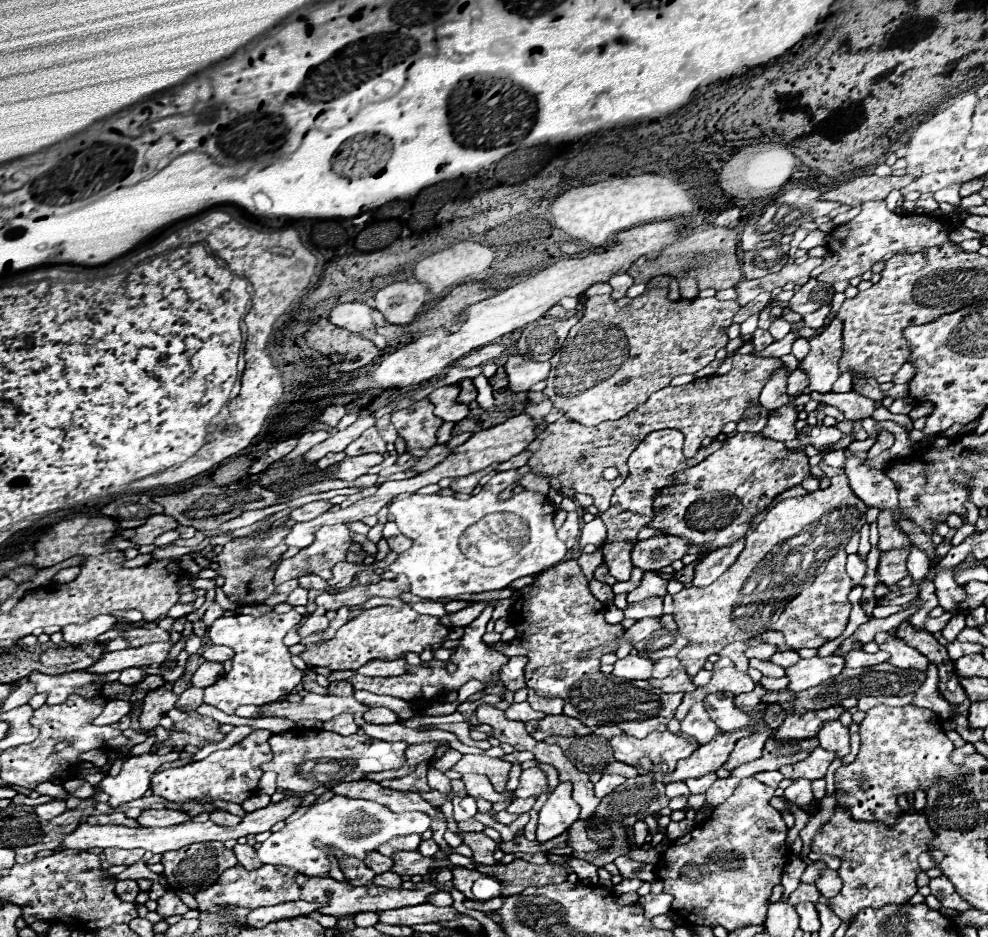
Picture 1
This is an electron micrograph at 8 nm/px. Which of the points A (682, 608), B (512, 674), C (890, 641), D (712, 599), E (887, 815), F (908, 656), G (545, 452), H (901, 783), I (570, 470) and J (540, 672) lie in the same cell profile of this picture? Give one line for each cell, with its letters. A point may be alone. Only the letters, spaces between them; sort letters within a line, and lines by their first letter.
A D
B
C F
E H
G I
J

